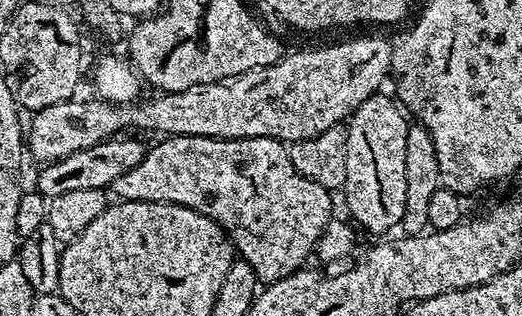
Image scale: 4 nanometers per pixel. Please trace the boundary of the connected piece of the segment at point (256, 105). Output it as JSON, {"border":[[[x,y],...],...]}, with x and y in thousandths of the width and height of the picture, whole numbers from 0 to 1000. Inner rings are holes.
{"border":[[[669,123],[663,136],[638,136],[632,149],[607,149],[602,161],[569,161],[563,174],[548,171],[527,206],[511,206],[510,212],[490,212],[487,225],[477,225],[471,237],[458,237],[452,250],[425,256],[420,263],[404,263],[398,275],[368,275],[366,282],[351,282],[349,288],[320,288],[303,297],[303,313],[278,313],[259,326],[205,326],[199,320],[176,320],[178,326],[153,326],[153,310],[142,307],[128,326],[113,332],[90,332],[90,345],[61,354],[57,383],[52,389],[52,478],[73,503],[73,519],[84,522],[103,516],[121,497],[128,497],[136,484],[151,484],[151,472],[167,472],[174,459],[193,453],[201,440],[213,440],[230,430],[234,421],[247,421],[257,402],[262,415],[310,415],[310,430],[326,427],[395,427],[406,440],[487,440],[489,434],[511,434],[513,440],[534,440],[548,456],[571,453],[577,440],[594,440],[611,421],[619,421],[626,408],[659,392],[669,367],[676,361],[676,348],[688,332],[695,332],[695,320],[703,320],[713,301],[724,297],[732,285],[730,259],[736,256],[738,237],[747,234],[749,203],[753,193],[753,149],[738,123]]]}

